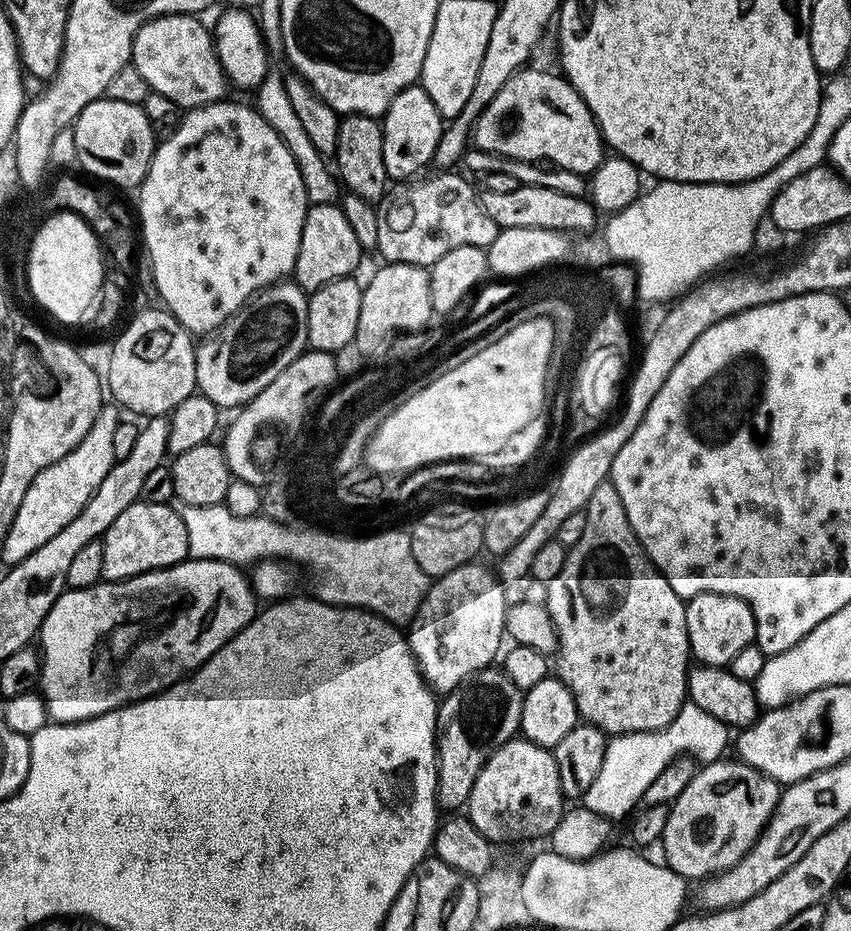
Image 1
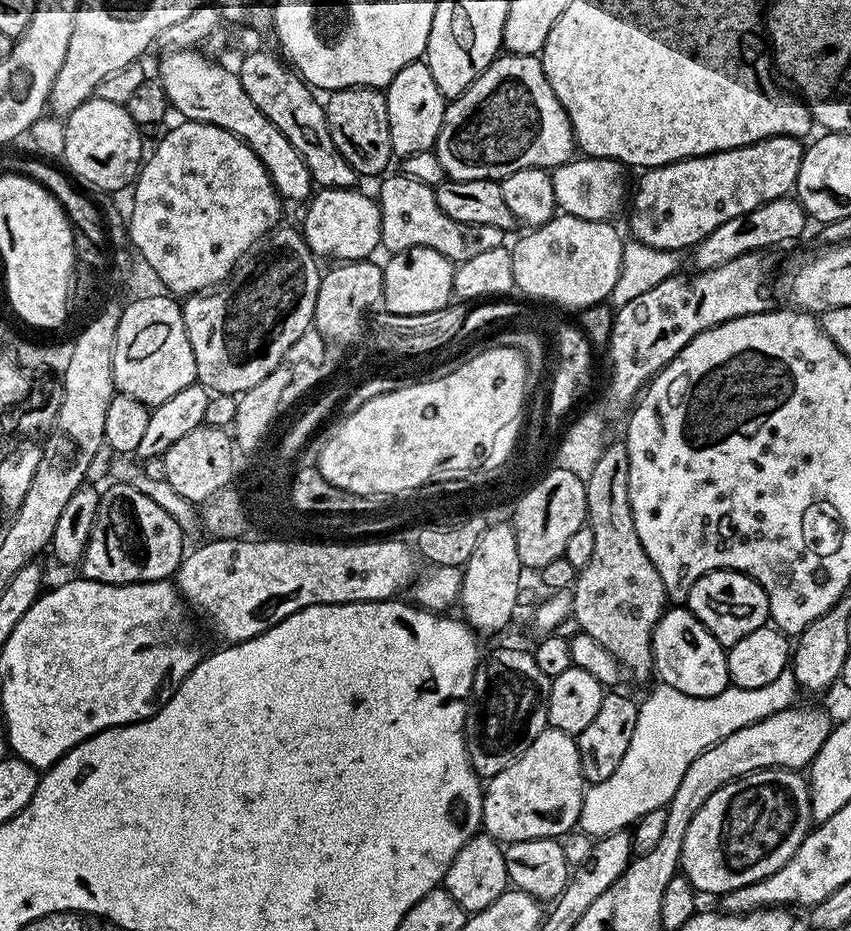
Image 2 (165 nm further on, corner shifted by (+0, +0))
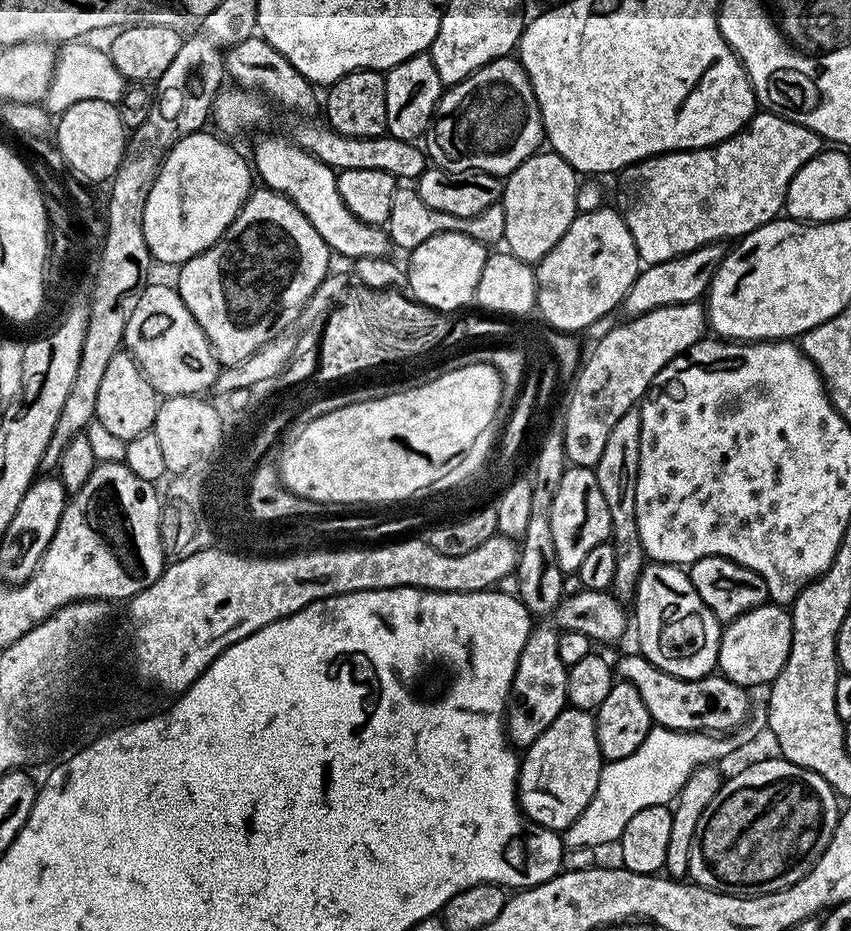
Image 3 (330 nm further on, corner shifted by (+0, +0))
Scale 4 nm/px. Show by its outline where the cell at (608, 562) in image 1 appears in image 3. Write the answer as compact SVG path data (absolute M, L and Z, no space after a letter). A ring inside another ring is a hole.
M633 410L622 414L622 418L614 422L614 430L610 430L610 438L606 438L606 446L602 446L602 458L598 458L594 469L598 478L598 487L606 498L606 506L610 506L610 518L612 519L610 540L616 545L618 554L618 567L614 570L611 591L620 598L631 597L635 593L646 563L644 547L640 544L636 525L636 483L638 482L639 461L640 413Z

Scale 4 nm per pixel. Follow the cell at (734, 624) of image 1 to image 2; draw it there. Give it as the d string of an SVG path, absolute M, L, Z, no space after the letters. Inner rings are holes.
M729 568L698 578L698 582L690 586L686 607L710 634L714 634L717 642L725 646L746 638L746 634L765 627L770 620L766 590L762 590L754 577L745 572L731 572Z

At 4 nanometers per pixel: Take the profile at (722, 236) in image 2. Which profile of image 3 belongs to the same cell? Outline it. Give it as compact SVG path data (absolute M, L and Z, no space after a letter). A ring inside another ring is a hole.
M720 242L703 244L701 248L695 248L681 256L675 256L666 262L641 267L634 286L630 286L630 290L624 296L623 311L628 311L629 317L641 316L662 306L690 304L699 301L707 293L708 287L712 285L714 274L724 260L725 251L725 245Z

